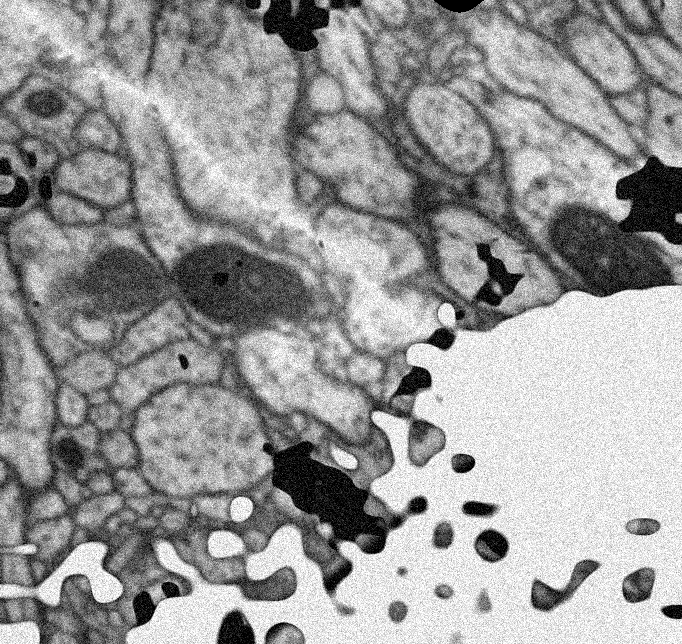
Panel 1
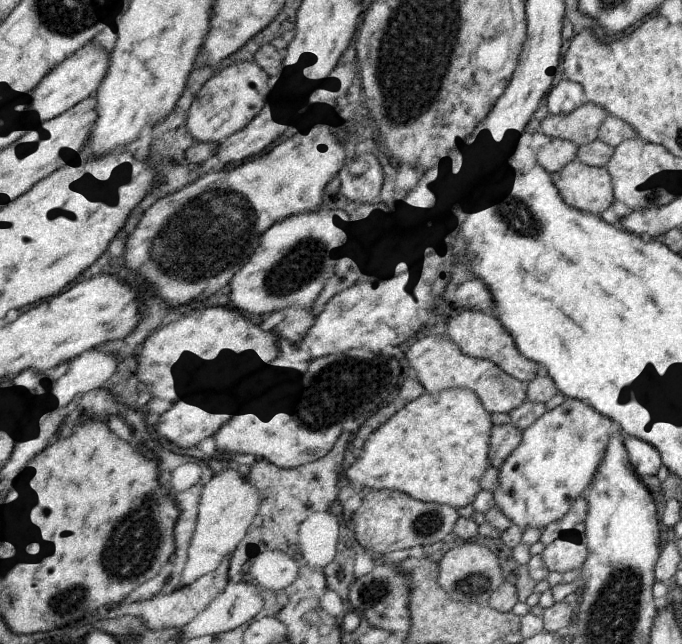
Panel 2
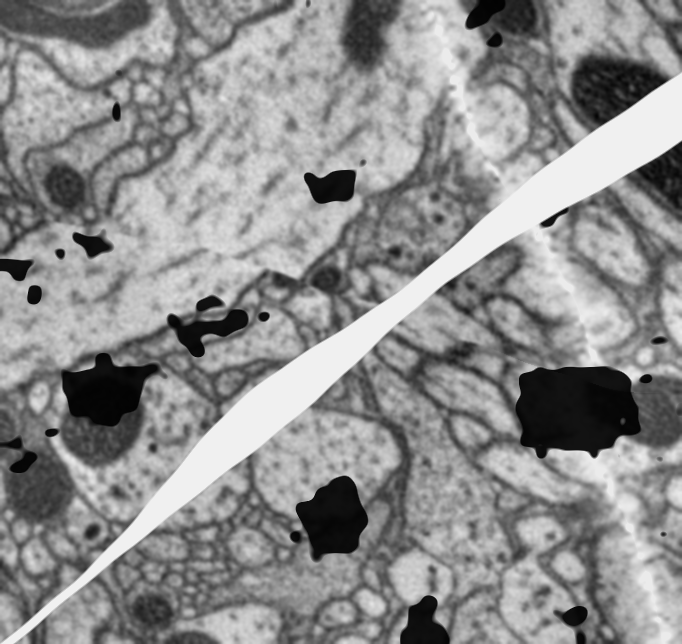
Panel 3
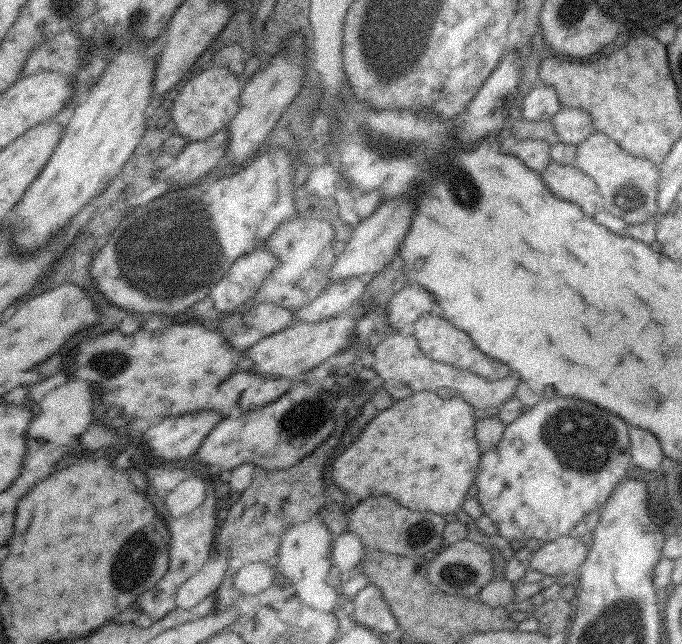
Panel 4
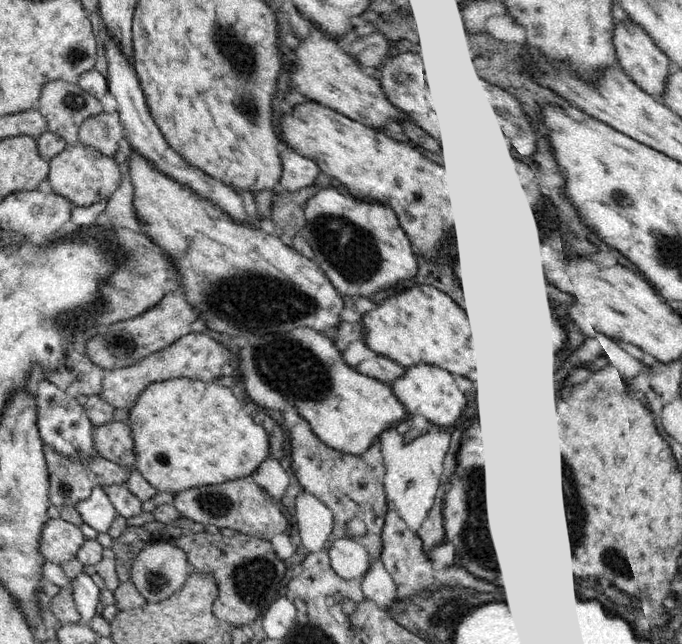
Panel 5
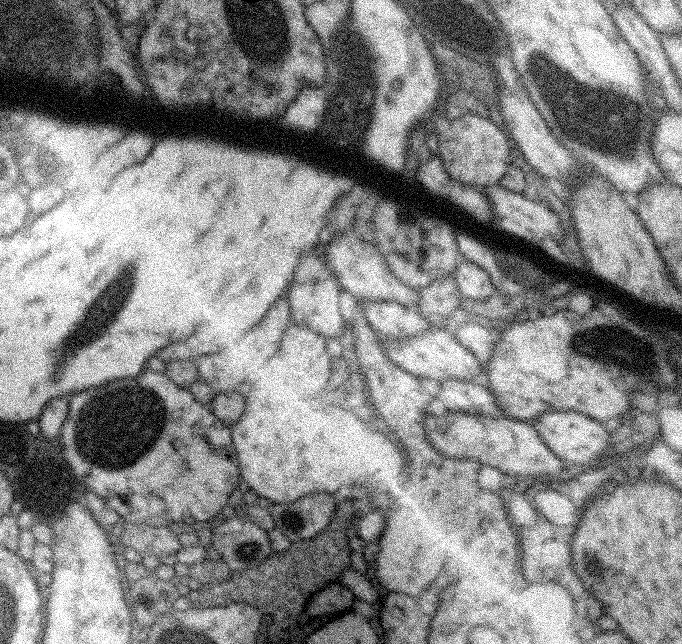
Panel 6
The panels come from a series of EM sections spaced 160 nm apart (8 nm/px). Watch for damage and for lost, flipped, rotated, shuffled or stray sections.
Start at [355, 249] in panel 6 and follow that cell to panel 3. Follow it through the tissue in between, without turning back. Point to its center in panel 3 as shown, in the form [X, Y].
[422, 313]

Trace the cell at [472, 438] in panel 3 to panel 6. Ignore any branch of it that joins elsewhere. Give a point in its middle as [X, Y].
[457, 395]

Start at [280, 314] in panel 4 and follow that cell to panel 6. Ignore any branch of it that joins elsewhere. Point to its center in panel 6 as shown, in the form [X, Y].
[442, 297]

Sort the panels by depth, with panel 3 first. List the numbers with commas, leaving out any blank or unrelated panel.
3, 6, 4, 2, 5, 1

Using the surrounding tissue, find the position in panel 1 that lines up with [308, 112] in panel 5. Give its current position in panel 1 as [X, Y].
[340, 127]

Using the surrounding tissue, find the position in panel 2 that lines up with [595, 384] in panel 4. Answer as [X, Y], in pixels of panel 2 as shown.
[582, 384]

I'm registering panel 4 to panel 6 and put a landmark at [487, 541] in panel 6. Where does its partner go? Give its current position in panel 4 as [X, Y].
[218, 542]

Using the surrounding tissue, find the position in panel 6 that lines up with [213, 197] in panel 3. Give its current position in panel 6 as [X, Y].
[225, 184]

